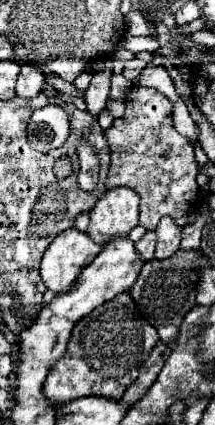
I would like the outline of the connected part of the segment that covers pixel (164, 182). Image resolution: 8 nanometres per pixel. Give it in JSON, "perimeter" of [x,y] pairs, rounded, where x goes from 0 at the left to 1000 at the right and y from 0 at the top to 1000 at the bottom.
{"perimeter":[[[619,202],[581,231],[581,249],[591,249],[581,268],[544,278],[516,301],[488,306],[488,325],[516,344],[516,391],[488,433],[498,442],[535,442],[535,438],[619,442],[656,461],[656,499],[647,499],[656,532],[674,532],[684,541],[721,541],[758,508],[795,508],[805,518],[823,518],[907,489],[926,466],[926,442],[907,428],[926,409],[926,391],[907,381],[898,339],[879,334],[879,325],[814,311],[795,287],[795,240],[758,221],[702,207]]]}

